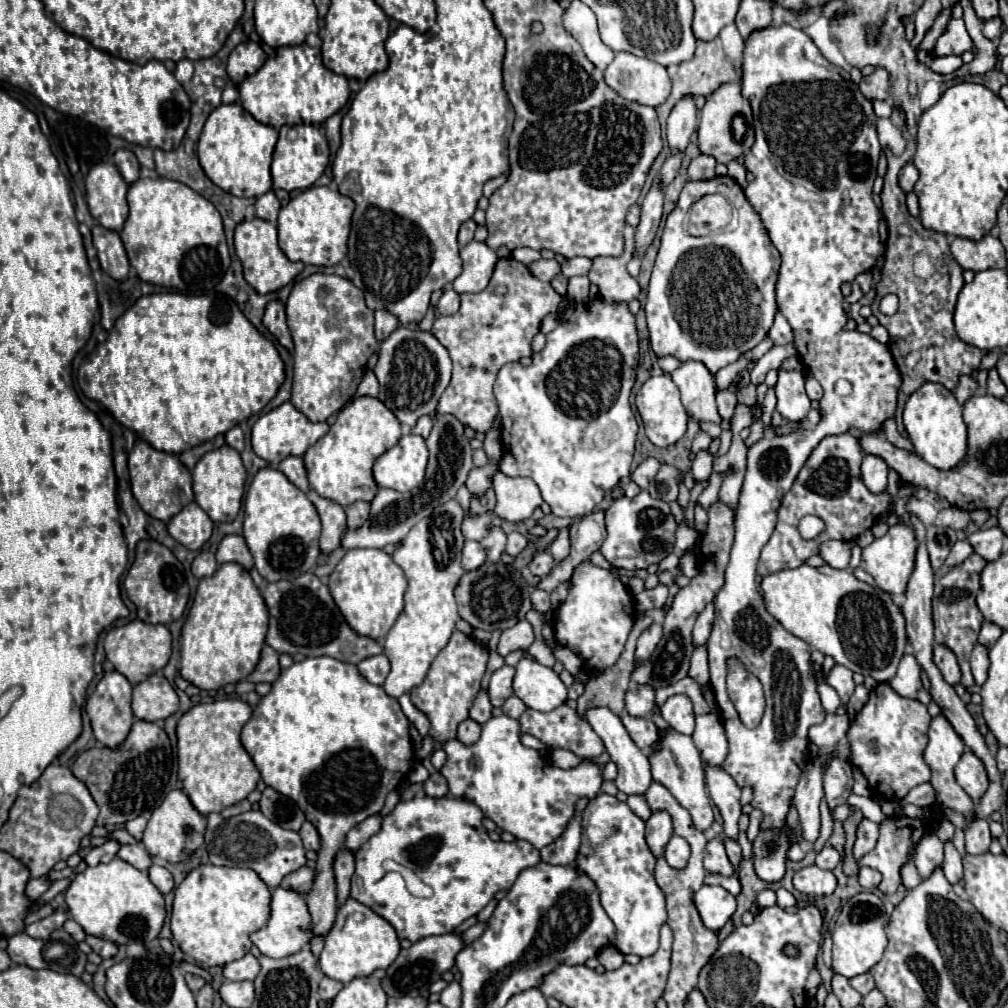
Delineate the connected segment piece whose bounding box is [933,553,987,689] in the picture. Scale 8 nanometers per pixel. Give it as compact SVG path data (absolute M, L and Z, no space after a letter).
M973 553L961 565L953 567L953 571L935 579L935 595L933 595L935 643L947 645L955 653L957 663L959 663L961 673L963 673L961 685L967 689L975 683L971 669L969 669L969 657L971 657L971 651L977 643L977 635L979 635L979 629L983 623L983 615L975 603L975 597L979 593L979 573L983 571L985 565L987 565L987 561L983 557L979 557L977 553Z

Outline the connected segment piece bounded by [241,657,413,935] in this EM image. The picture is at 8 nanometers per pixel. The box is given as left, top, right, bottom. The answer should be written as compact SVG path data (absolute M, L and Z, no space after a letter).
M307 657L283 669L271 691L261 697L253 709L251 719L241 731L241 743L255 767L261 773L265 785L273 787L281 795L293 799L321 835L321 849L317 851L317 875L311 891L307 893L307 905L313 917L313 933L325 935L335 923L337 915L337 883L333 873L335 855L341 851L341 843L349 829L363 819L377 815L389 791L397 789L413 763L413 743L409 737L409 719L403 715L397 699L389 697L383 687L367 683L351 663L337 661L333 657Z

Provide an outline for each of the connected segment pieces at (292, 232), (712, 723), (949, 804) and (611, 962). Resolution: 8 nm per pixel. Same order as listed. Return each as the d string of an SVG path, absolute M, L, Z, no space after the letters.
M309 187L291 199L279 211L279 247L291 261L301 261L305 265L331 267L347 255L347 237L351 227L351 215L355 211L355 201L341 195L329 187Z
M717 713L709 715L697 715L697 725L693 733L693 741L709 765L721 765L725 757L729 755L729 741L721 723L721 717Z
M939 715L935 719L931 719L931 725L929 725L929 743L925 747L925 763L929 765L933 777L931 777L931 787L935 791L935 801L929 809L933 809L933 815L941 815L945 809L953 809L957 811L965 821L971 821L975 817L975 801L969 799L969 795L957 785L955 777L953 777L953 769L955 765L959 763L961 755L965 751L965 745L963 745L963 739L955 733L955 729L951 727L951 723Z
M613 945L605 947L605 949L597 955L597 959L599 959L599 963L601 963L607 971L615 971L615 969L619 969L619 967L625 963L623 953L619 953Z

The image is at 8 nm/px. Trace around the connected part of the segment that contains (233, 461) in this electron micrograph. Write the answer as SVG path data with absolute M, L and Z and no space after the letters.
M223 445L215 451L205 453L199 463L193 469L193 493L195 493L195 503L211 517L211 521L233 521L241 509L241 499L245 491L245 479L247 471L241 463L239 453Z

